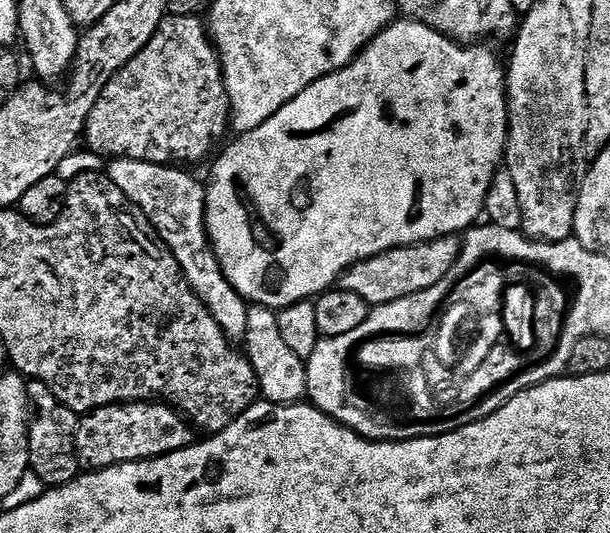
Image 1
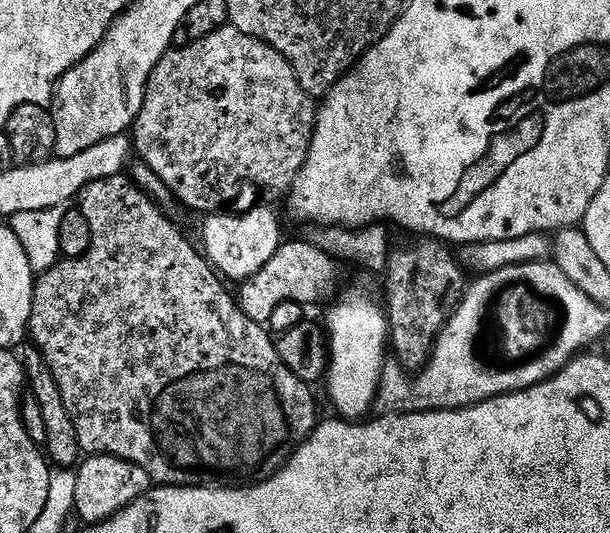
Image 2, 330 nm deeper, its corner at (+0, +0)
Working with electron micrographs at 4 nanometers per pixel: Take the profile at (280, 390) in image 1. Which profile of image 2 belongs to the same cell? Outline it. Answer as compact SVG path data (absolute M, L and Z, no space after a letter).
M252 208L249 212L232 212L229 216L216 215L220 214L212 214L205 219L209 220L204 224L203 255L225 281L243 282L249 280L251 276L258 274L258 270L262 270L262 266L266 266L266 262L270 262L270 258L274 258L274 254L280 249L282 235L280 236L279 218L268 208Z

